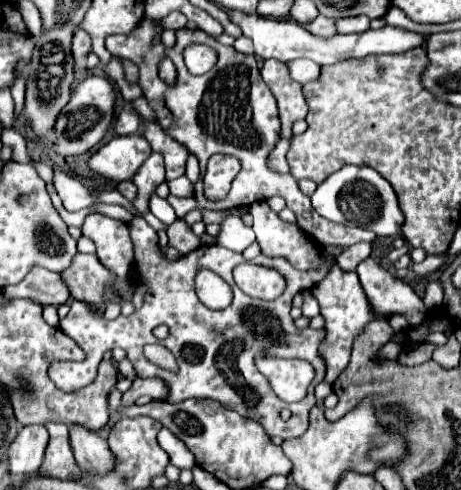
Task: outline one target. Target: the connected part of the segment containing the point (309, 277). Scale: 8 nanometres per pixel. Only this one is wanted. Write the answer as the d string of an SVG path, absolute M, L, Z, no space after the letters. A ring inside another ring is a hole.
M134 217L130 221L130 237L134 243L134 271L128 277L128 283L132 289L146 287L142 307L130 317L118 317L114 321L108 321L102 315L98 315L92 305L74 299L70 305L70 313L64 319L60 319L60 329L68 333L68 337L72 337L80 345L80 349L86 353L86 359L84 361L54 361L50 365L48 375L56 383L56 387L64 391L72 391L72 389L82 389L84 385L92 383L96 377L96 369L102 359L102 353L114 347L122 347L128 353L128 359L132 361L138 377L160 377L166 381L166 385L170 387L168 401L176 403L190 397L214 399L222 403L226 409L238 411L240 415L260 421L264 429L272 435L278 435L282 439L300 437L308 429L308 413L316 405L314 387L324 379L326 363L320 355L324 329L320 331L298 329L294 325L294 319L290 315L292 293L298 293L306 287L316 285L328 271L328 263L332 263L342 253L342 249L324 245L322 255L326 259L326 265L322 265L318 271L298 271L292 265L288 265L288 261L282 257L276 257L276 259L270 259L264 255L256 257L256 263L276 269L288 283L280 297L272 301L262 301L262 299L254 299L242 293L232 279L232 269L236 267L236 261L242 259L240 253L234 253L220 245L200 245L196 251L188 255L180 255L176 261L172 261L166 257L164 249L160 249L156 231L142 217ZM202 267L212 269L232 287L234 299L230 307L222 311L212 311L198 299L194 291L194 277L198 269ZM158 325L166 325L170 329L166 339L154 337L152 329ZM148 343L160 343L166 349L170 349L178 361L178 373L170 373L158 365L152 365L144 357L144 351L142 351L144 345ZM258 353L268 355L268 357L306 359L316 369L316 377L304 401L288 405L288 409L292 411L292 417L288 421L282 421L280 417L280 409L286 407L286 403L276 397L268 379L254 365L254 357Z

